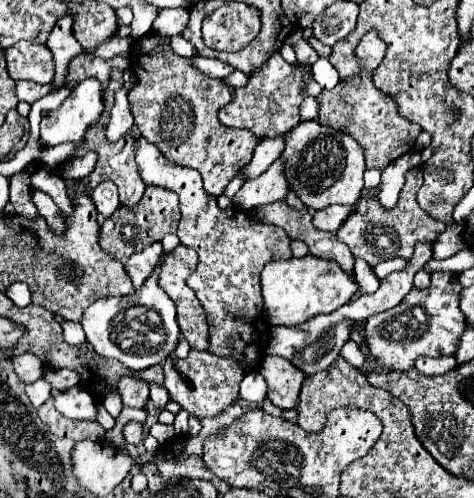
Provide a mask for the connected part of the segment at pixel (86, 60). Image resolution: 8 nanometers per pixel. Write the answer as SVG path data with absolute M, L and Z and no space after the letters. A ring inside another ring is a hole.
M78 54L76 58L72 58L68 73L63 85L70 82L74 88L78 82L86 80L86 78L98 78L102 82L102 92L106 90L108 82L110 82L110 72L118 68L118 70L128 70L130 62L126 56L116 56L110 60L102 60L102 58L92 58L88 54Z

